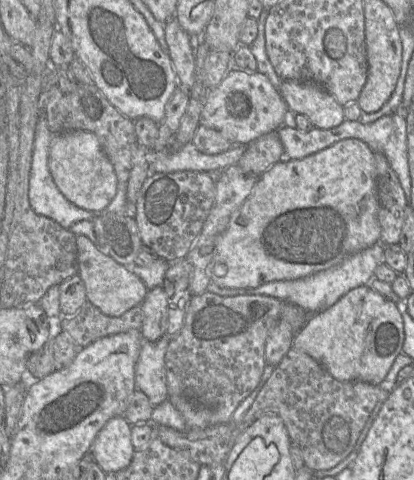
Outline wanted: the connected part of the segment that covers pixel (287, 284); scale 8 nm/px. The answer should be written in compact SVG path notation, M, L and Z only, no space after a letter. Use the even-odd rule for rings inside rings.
M380 242L346 258L342 263L304 278L294 280L271 281L256 288L225 288L210 282L207 291L220 296L243 294L267 295L290 302L304 309L308 314L317 314L335 304L351 289L368 285L378 265L384 263L384 245Z

